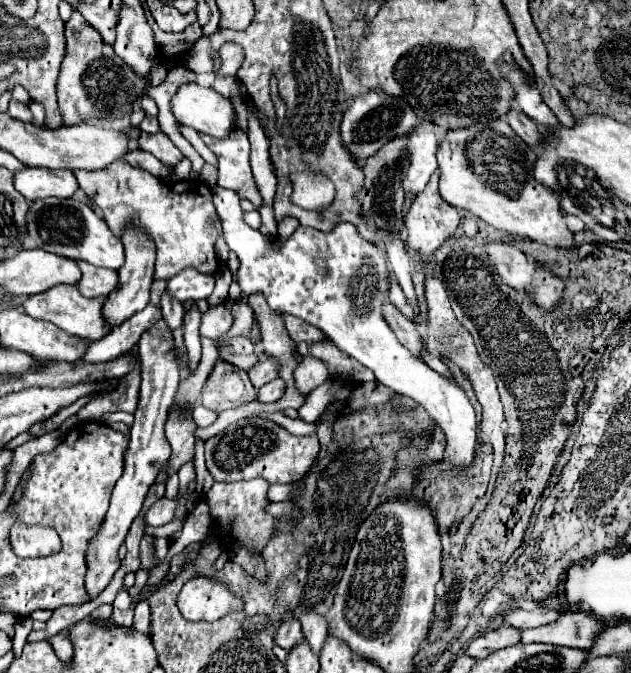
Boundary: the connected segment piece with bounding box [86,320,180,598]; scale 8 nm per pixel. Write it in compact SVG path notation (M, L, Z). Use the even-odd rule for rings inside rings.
M164 320L154 324L148 332L142 334L138 342L138 356L140 356L140 398L138 408L134 414L134 424L130 428L130 444L126 450L126 464L124 474L116 482L112 492L110 510L102 522L102 530L92 540L88 550L88 574L86 574L86 590L92 598L96 598L112 580L114 572L120 568L118 548L124 542L124 536L138 516L142 502L148 494L148 488L154 484L158 472L170 458L170 444L164 436L164 424L168 418L168 408L174 402L174 394L180 380L180 360L176 360L176 346L172 344L172 330L166 326Z

